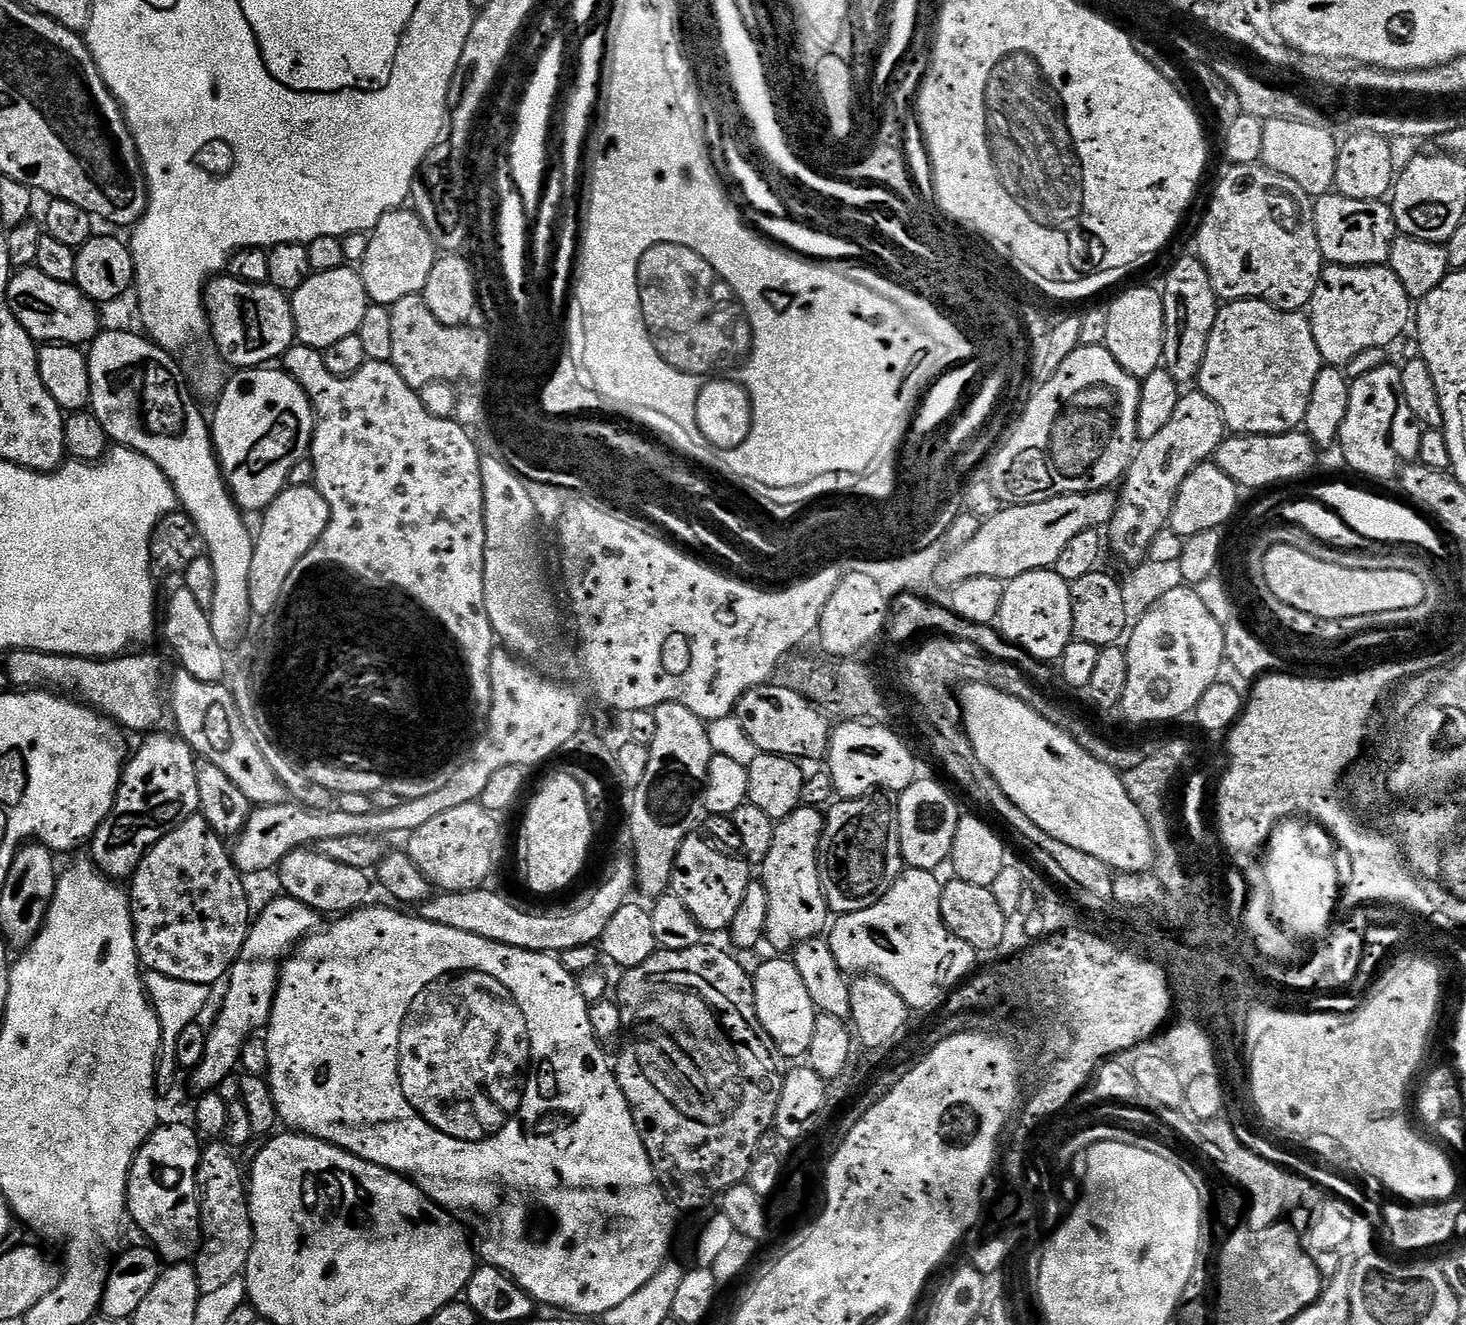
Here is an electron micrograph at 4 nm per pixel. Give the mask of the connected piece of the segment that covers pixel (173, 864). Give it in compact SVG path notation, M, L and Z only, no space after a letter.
M191 816L182 826L170 830L166 838L144 855L130 878L134 942L141 965L147 971L166 974L166 978L178 978L182 982L209 986L215 986L219 980L221 983L246 942L254 916L243 879L240 869L232 862L229 845L213 830L205 816Z

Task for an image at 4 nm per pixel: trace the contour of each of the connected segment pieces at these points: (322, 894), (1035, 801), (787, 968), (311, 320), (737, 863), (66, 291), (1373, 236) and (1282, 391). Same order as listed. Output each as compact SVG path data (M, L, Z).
M307 847L297 848L284 859L278 869L283 895L294 898L306 906L310 906L317 914L347 914L365 907L372 896L374 880L368 872L358 870L354 866L342 866L342 862L330 862L319 850Z
M968 682L963 686L965 688L960 692L964 699L962 731L972 744L975 763L981 764L991 774L1006 798L1010 798L1010 802L1014 802L1034 826L1046 830L1052 840L1058 839L1085 854L1092 854L1117 873L1143 873L1153 867L1154 845L1150 826L1143 809L1127 793L1121 773L1106 766L1106 762L1098 762L1083 744L1074 742L1070 732L1059 728L1054 721L1042 718L1042 714L1035 712L1026 702L1002 694L1002 690L994 690L989 684Z
M765 959L752 981L754 998L756 999L756 1018L764 1028L764 1032L785 1058L796 1059L807 1057L810 1050L810 1038L814 1035L816 1007L802 982L802 974L798 974L791 959Z
M345 266L338 270L313 272L312 276L296 292L291 293L296 340L301 344L325 350L356 334L362 317L369 306L368 291L364 280L355 267Z
M690 835L682 842L672 867L670 890L675 896L682 898L686 910L694 914L705 933L712 934L722 931L723 928L724 931L731 929L734 914L742 904L742 894L746 894L750 864L739 855L727 856L722 849L715 848L706 837L700 835Z
M35 266L13 271L9 280L8 304L14 317L36 342L88 346L102 331L100 314L91 298L85 296L75 283L58 282Z
M1339 194L1319 197L1314 204L1316 237L1320 253L1329 265L1337 268L1375 268L1387 265L1392 241L1397 239L1396 223L1392 217L1391 207L1384 202L1369 203L1367 200L1350 200Z
M1233 300L1217 311L1206 346L1206 358L1202 358L1198 388L1218 406L1229 433L1237 436L1282 436L1303 425L1306 406L1310 406L1310 390L1314 390L1314 378L1318 378L1321 367L1312 321L1303 311L1284 312L1265 300Z

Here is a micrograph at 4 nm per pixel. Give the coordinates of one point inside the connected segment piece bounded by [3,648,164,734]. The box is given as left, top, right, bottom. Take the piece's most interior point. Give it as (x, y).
(128, 687)

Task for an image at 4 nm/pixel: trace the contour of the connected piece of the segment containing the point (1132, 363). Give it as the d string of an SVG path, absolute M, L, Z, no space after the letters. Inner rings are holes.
M1132 288L1124 292L1113 304L1107 305L1110 323L1106 326L1104 344L1110 354L1131 376L1149 376L1161 367L1164 358L1164 298L1152 288Z

